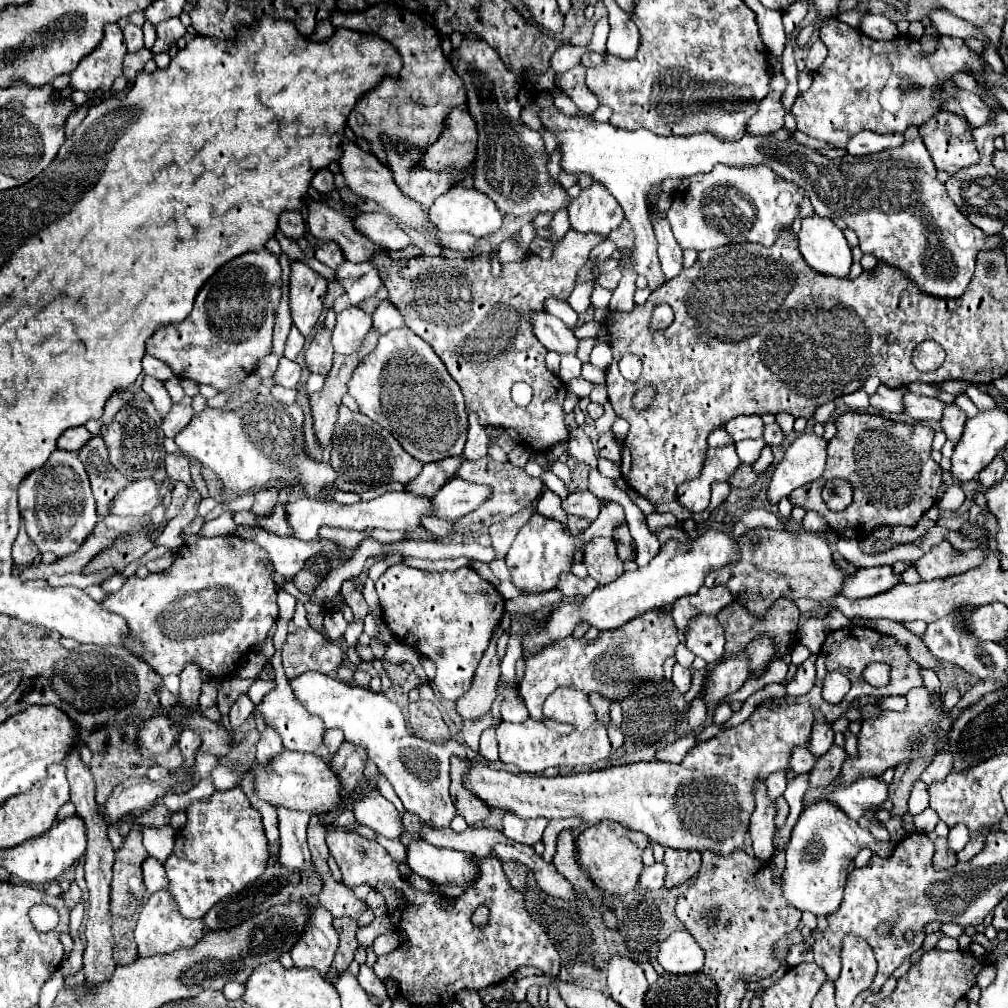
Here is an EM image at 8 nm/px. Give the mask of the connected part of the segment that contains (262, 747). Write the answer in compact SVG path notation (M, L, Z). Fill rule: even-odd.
M267 724L261 738L259 738L259 742L257 742L257 762L259 764L267 762L267 758L273 758L275 754L279 754L279 750L283 750L283 740L275 732L275 728L271 728Z

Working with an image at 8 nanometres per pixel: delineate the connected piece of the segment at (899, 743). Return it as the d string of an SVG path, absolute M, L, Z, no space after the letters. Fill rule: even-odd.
M925 686L913 688L907 692L907 708L905 712L889 712L885 710L879 718L865 720L861 724L859 732L859 758L847 758L841 776L845 782L853 782L857 776L875 776L879 772L885 772L889 766L897 766L905 760L915 760L921 756L937 754L939 742L935 740L935 722L939 722L943 732L951 730L951 720L947 712L935 712L931 706L931 696ZM941 714L941 718L939 718Z

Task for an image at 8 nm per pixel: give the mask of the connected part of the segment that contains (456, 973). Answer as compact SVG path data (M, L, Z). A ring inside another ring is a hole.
M331 826L331 828L327 828L325 840L327 840L333 860L337 862L337 866L343 874L343 884L347 888L357 888L361 884L367 884L373 890L383 894L391 924L397 932L403 934L405 942L397 950L393 950L385 956L379 956L373 970L381 980L393 980L397 984L399 996L409 1000L413 1006L437 1006L437 1004L445 1006L447 1002L455 1000L459 992L481 990L491 984L505 982L519 966L535 966L535 968L543 970L547 976L559 974L559 952L555 950L547 932L531 918L531 914L525 906L523 894L511 888L511 884L503 872L501 860L495 854L489 854L479 860L479 874L469 890L465 890L457 898L445 898L445 896L437 896L433 892L417 892L409 884L409 880L405 880L399 874L399 862L393 860L391 854L385 848L381 848L375 840L367 840L367 838L359 836L355 830ZM481 904L485 904L489 908L489 926L485 930L477 930L471 924L471 914Z

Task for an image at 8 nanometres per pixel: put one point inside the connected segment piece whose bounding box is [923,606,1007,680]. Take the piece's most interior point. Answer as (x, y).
(949, 639)

